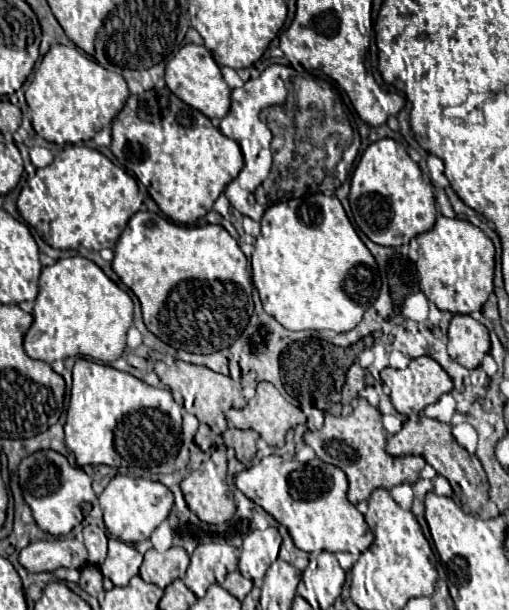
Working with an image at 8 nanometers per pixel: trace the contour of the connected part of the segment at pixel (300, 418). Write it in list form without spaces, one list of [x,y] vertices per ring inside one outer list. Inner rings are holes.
[[[266,381],[258,383],[256,397],[252,401],[248,401],[248,405],[244,409],[230,409],[230,411],[226,411],[226,419],[238,429],[254,429],[254,431],[258,431],[260,437],[272,447],[280,447],[284,443],[284,437],[286,437],[288,429],[304,424],[307,420],[306,415],[296,405],[286,401],[278,393],[278,389],[272,383],[266,383]]]

